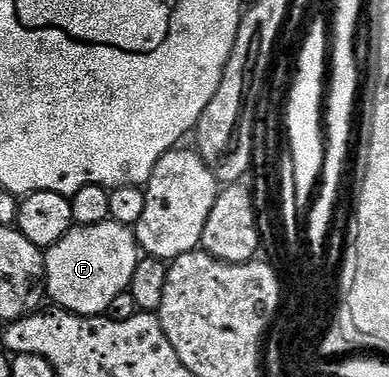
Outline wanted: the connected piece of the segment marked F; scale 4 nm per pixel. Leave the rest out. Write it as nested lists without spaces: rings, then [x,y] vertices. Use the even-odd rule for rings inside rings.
[[[105,220],[103,224],[71,228],[60,242],[45,249],[46,293],[55,305],[65,312],[75,312],[81,316],[101,316],[106,314],[112,302],[129,289],[132,274],[140,259],[138,237],[125,224]]]

